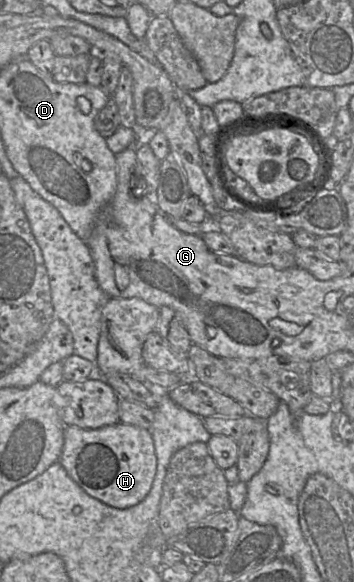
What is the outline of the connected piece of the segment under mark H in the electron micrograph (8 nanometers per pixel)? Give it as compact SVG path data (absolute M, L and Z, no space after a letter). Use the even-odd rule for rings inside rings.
M122 422L99 429L66 426L59 462L87 495L116 509L140 503L150 492L157 470L150 431Z

